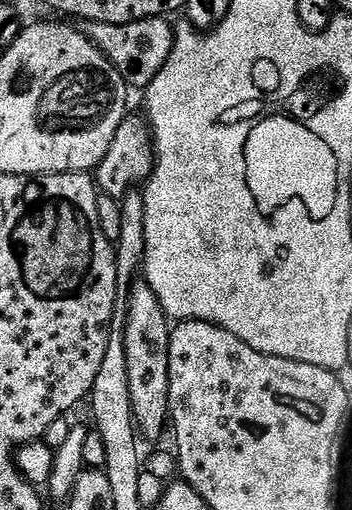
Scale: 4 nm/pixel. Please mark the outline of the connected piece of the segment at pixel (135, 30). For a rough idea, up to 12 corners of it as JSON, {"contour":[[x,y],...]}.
{"contour":[[153,16],[80,30],[131,89],[160,74],[173,23]]}

